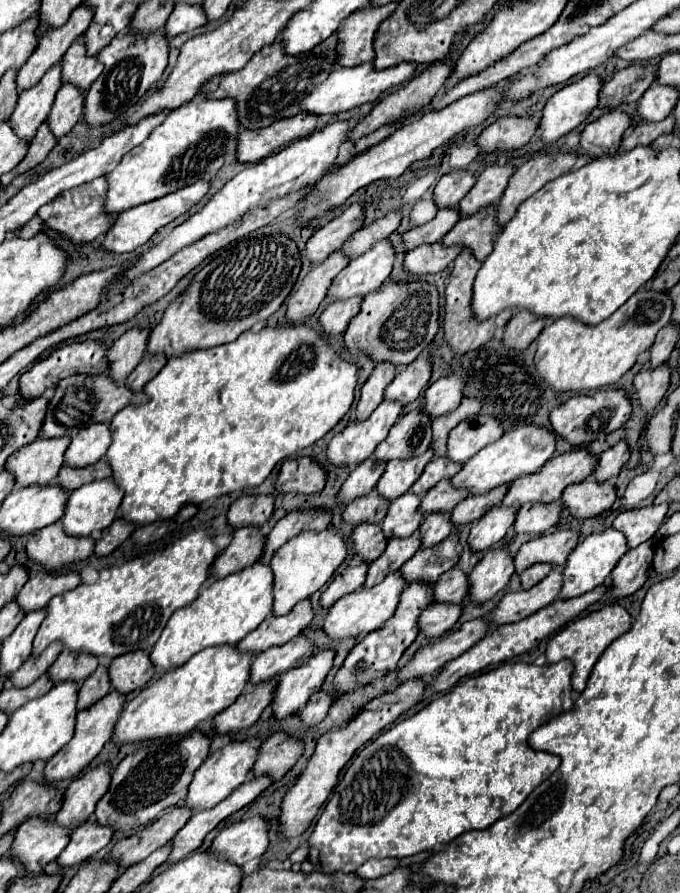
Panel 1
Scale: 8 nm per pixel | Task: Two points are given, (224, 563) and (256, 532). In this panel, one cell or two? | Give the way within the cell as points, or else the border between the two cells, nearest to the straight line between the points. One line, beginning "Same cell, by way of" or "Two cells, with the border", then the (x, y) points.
Same cell, by way of (235, 564), (249, 552)

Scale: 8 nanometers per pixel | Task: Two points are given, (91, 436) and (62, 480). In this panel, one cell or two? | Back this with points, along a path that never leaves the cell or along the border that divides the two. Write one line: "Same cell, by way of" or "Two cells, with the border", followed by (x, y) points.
Two cells, with the border (63, 465), (75, 468), (84, 468), (89, 467), (90, 465), (100, 464)

